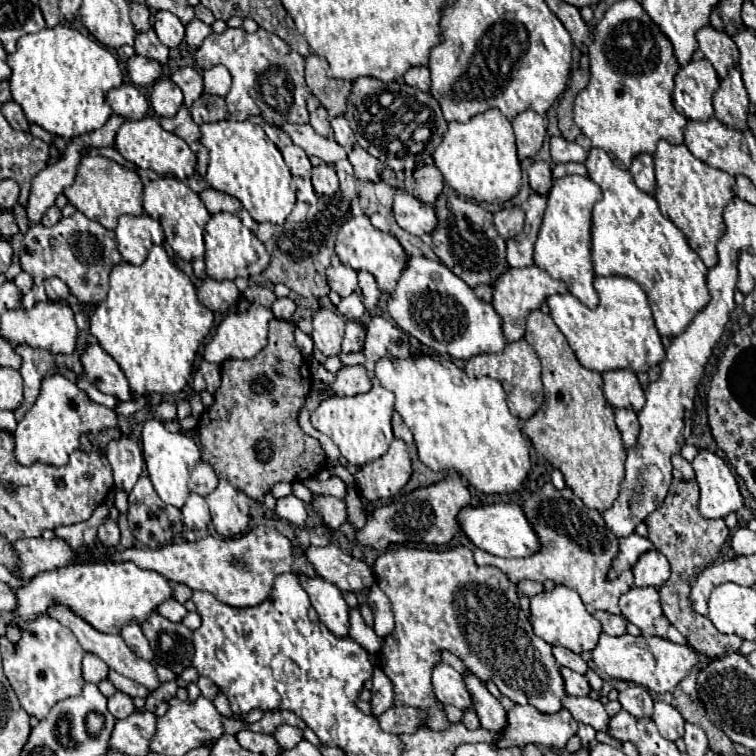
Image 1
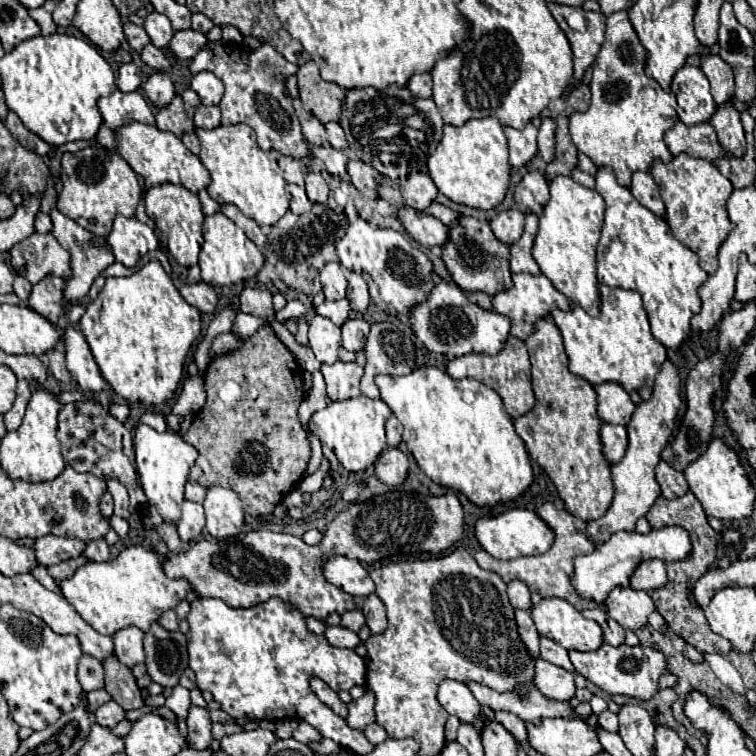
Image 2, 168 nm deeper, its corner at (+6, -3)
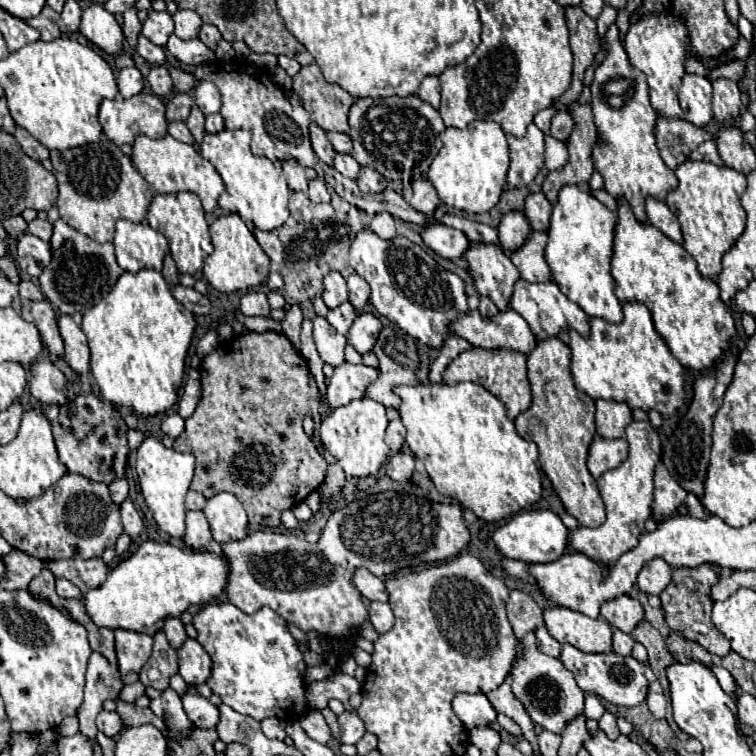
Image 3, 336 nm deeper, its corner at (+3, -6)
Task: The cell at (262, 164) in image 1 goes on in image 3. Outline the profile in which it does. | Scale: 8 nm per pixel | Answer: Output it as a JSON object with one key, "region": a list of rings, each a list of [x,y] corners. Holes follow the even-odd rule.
{"region":[[[221,131],[215,135],[205,135],[201,143],[201,155],[217,169],[221,179],[225,181],[225,193],[219,197],[219,207],[227,213],[241,215],[243,221],[253,223],[257,229],[273,231],[281,227],[289,217],[289,197],[291,189],[287,187],[287,181],[275,165],[267,157],[255,157],[249,149],[251,143],[251,131]]]}

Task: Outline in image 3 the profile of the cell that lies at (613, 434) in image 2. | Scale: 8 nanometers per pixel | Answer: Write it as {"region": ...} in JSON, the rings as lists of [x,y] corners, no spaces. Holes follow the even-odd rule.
{"region":[[[595,437],[589,445],[587,469],[589,473],[599,479],[605,471],[615,469],[627,459],[627,441],[625,439],[603,439]]]}

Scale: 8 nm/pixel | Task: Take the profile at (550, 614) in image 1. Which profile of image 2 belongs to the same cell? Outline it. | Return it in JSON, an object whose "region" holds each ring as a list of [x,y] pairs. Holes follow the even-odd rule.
{"region":[[[542,598],[530,614],[538,634],[558,642],[566,650],[592,652],[604,642],[602,628],[594,620],[586,620],[564,598]]]}

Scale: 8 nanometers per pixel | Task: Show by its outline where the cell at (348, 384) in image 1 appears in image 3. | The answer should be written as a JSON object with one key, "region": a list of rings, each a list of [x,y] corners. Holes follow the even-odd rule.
{"region":[[[341,363],[335,367],[335,373],[329,379],[327,385],[327,401],[329,405],[341,407],[351,403],[353,399],[363,399],[367,387],[379,377],[379,369],[367,367],[367,365],[353,365],[353,363]]]}

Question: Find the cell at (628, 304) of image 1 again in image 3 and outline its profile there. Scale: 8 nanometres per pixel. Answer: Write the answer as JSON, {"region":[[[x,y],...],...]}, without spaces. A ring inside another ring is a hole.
{"region":[[[623,303],[623,323],[613,325],[603,319],[591,319],[591,335],[589,339],[583,339],[577,331],[569,331],[571,337],[571,371],[575,377],[575,385],[579,391],[587,393],[591,399],[607,399],[607,401],[623,401],[631,409],[655,409],[661,413],[663,419],[677,413],[677,409],[683,405],[685,399],[685,375],[683,365],[673,357],[667,343],[661,339],[661,335],[653,327],[653,319],[649,309],[643,303]]]}

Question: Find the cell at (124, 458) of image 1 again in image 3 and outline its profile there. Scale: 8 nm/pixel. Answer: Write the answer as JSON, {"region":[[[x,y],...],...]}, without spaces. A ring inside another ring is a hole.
{"region":[[[127,499],[123,505],[121,505],[121,523],[123,523],[123,529],[125,533],[131,537],[131,541],[135,541],[141,531],[143,531],[143,519],[141,515],[137,513],[137,509],[133,507],[131,499]]]}

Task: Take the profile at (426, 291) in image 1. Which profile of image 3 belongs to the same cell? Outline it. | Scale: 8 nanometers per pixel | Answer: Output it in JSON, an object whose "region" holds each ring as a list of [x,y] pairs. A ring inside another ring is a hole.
{"region":[[[513,309],[495,315],[495,319],[483,319],[477,311],[473,311],[471,315],[463,315],[451,331],[483,349],[511,349],[529,355],[537,345],[531,327]]]}

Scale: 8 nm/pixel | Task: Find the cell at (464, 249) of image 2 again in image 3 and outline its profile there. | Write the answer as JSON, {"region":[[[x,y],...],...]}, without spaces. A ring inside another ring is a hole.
{"region":[[[471,245],[463,255],[469,261],[469,273],[481,295],[491,297],[499,311],[509,309],[513,285],[519,279],[517,267],[495,245]]]}

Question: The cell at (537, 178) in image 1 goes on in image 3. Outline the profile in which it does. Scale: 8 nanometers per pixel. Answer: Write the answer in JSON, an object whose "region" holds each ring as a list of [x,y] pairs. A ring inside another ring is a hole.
{"region":[[[531,193],[525,199],[525,217],[533,231],[547,231],[551,221],[551,203],[543,193]]]}

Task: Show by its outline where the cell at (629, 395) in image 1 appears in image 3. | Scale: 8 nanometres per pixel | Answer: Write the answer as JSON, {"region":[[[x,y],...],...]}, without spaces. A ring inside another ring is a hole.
{"region":[[[597,401],[597,413],[595,413],[595,423],[597,423],[597,435],[605,439],[623,439],[625,437],[625,427],[631,423],[631,409],[627,403],[617,403],[617,401]]]}

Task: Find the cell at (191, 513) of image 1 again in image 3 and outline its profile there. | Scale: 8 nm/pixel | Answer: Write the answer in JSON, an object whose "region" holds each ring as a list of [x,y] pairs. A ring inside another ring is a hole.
{"region":[[[187,511],[187,531],[185,531],[185,545],[199,551],[205,549],[211,541],[211,531],[209,531],[209,523],[207,517],[203,515],[203,511]]]}

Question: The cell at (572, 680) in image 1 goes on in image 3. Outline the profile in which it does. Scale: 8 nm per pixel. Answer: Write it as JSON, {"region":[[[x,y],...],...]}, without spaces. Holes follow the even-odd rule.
{"region":[[[533,631],[521,639],[521,645],[523,645],[523,655],[515,657],[509,673],[513,679],[511,691],[521,701],[521,705],[525,707],[525,711],[529,713],[535,725],[561,735],[565,727],[583,713],[583,691],[575,683],[573,673],[565,669],[565,665],[559,659],[549,657],[537,649]]]}

